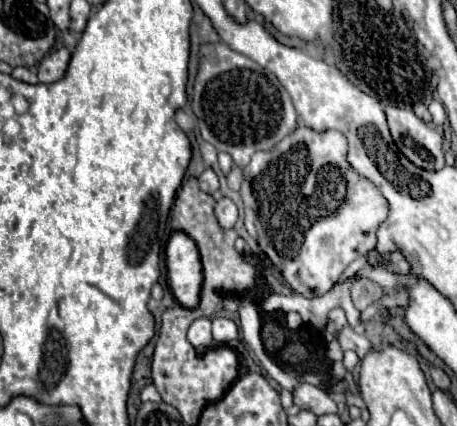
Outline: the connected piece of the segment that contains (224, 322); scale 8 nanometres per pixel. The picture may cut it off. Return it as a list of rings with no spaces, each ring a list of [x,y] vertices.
[[[217,316],[217,318],[213,318],[213,338],[219,344],[227,344],[227,342],[239,338],[239,328],[231,318]]]

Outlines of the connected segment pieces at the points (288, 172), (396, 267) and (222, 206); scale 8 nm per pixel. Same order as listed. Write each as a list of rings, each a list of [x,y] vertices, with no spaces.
[[[299,122],[273,150],[255,152],[251,162],[243,168],[241,198],[245,204],[245,228],[283,274],[287,284],[305,298],[329,292],[353,260],[373,250],[377,244],[377,228],[385,222],[385,216],[389,216],[389,202],[377,192],[377,186],[349,168],[347,150],[349,146],[341,132],[313,132],[313,128]]]
[[[393,252],[393,254],[391,254],[391,264],[389,264],[389,268],[391,268],[393,272],[399,272],[399,274],[409,274],[409,264],[407,264],[407,260],[405,260],[399,252]]]
[[[221,198],[215,204],[215,216],[223,228],[233,228],[237,222],[237,206],[229,198]]]

